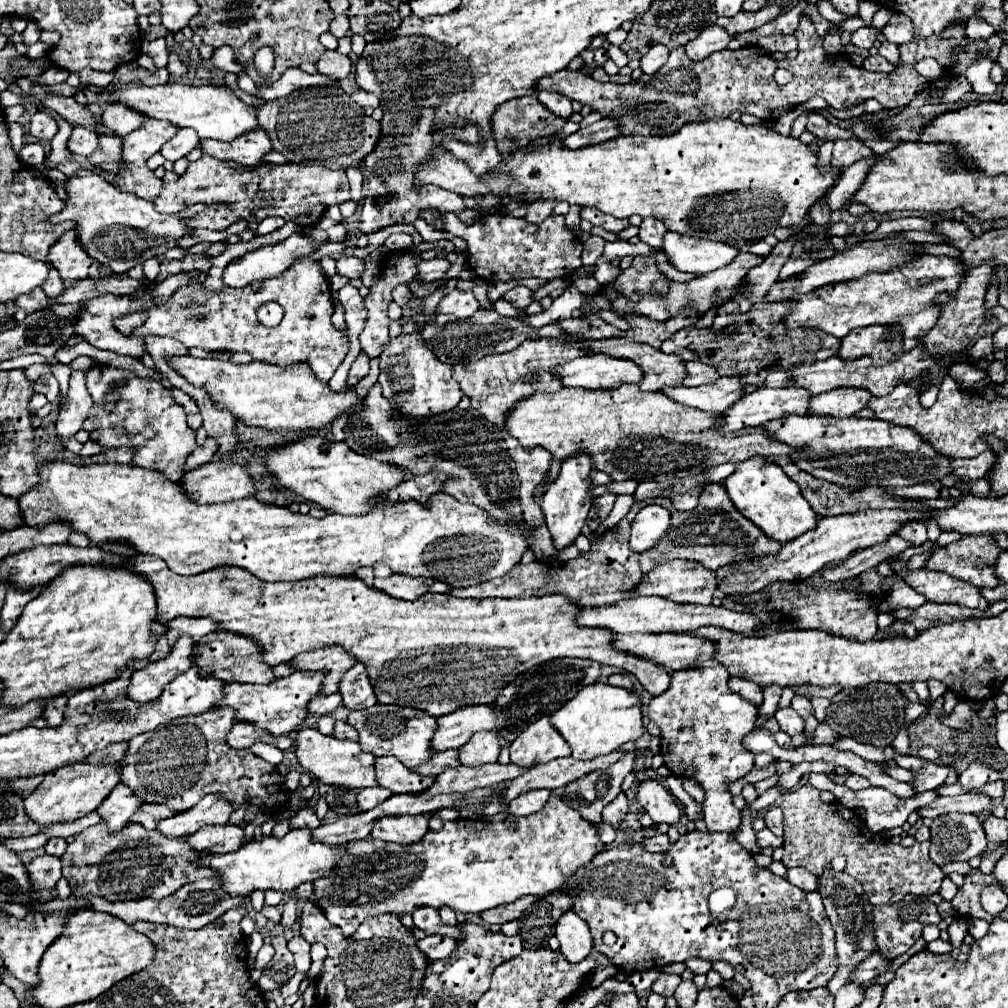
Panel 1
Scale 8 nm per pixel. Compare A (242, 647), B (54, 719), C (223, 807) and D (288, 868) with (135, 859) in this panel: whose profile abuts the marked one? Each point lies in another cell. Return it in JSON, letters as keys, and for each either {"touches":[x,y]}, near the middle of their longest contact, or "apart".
{"A":"apart","B":"apart","C":{"touches":[169,836]},"D":{"touches":[208,865]}}

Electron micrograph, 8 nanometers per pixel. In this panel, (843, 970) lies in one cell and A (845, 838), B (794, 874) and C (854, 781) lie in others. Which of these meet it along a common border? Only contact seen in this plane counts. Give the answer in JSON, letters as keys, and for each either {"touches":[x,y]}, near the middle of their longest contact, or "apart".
{"A":{"touches":[861,887]},"B":{"touches":[818,882]},"C":"apart"}

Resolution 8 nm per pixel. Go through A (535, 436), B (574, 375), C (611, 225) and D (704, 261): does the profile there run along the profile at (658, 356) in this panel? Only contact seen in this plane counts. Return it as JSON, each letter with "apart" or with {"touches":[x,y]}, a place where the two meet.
{"A":{"touches":[647,390]},"B":{"touches":[627,359]},"C":"apart","D":"apart"}

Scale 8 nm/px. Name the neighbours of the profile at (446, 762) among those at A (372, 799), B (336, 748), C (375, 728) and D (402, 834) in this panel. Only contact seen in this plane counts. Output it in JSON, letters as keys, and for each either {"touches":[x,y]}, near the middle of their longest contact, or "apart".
{"A":"apart","B":"apart","C":{"touches":[423,762]},"D":"apart"}

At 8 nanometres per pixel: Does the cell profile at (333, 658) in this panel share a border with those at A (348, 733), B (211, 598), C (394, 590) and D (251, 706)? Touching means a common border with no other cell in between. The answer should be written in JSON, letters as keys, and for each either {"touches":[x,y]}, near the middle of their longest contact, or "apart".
{"A":"apart","B":{"touches":[327,646]},"C":"apart","D":{"touches":[315,670]}}

